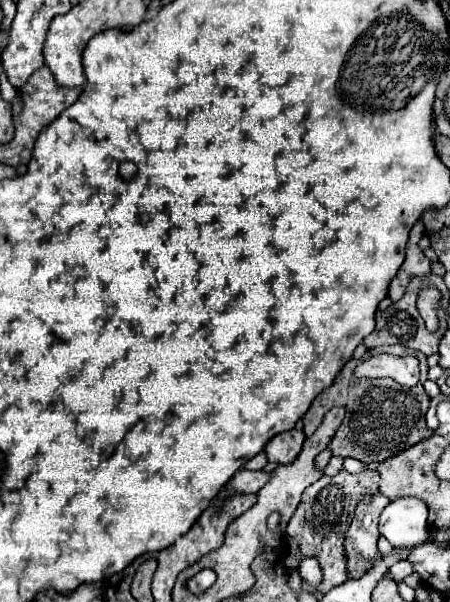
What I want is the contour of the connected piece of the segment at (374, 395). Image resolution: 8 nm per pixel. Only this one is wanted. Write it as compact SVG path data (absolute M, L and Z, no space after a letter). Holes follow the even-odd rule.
M349 362L343 368L341 378L337 376L333 386L323 390L317 396L317 400L311 404L311 408L305 412L305 416L303 416L305 434L311 436L315 432L315 428L319 426L319 422L323 420L325 412L329 412L333 406L341 404L347 408L347 414L345 414L345 420L339 426L337 434L333 436L333 440L327 446L333 452L333 456L341 456L341 458L351 456L351 458L357 458L367 464L387 460L387 458L407 450L409 446L433 436L433 432L425 428L425 412L429 408L429 396L423 390L425 380L427 380L427 376L421 374L419 384L409 390L403 390L403 386L393 382L391 378L355 380L353 378L353 362ZM333 394L335 394L335 398L333 398ZM423 430L425 430L425 434L423 434Z

